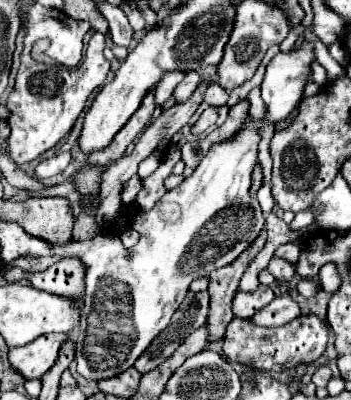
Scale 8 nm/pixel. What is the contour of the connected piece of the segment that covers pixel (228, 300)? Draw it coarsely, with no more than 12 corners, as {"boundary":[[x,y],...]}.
{"boundary":[[266,230],[230,266],[210,274],[210,344],[234,318],[232,298]]}

